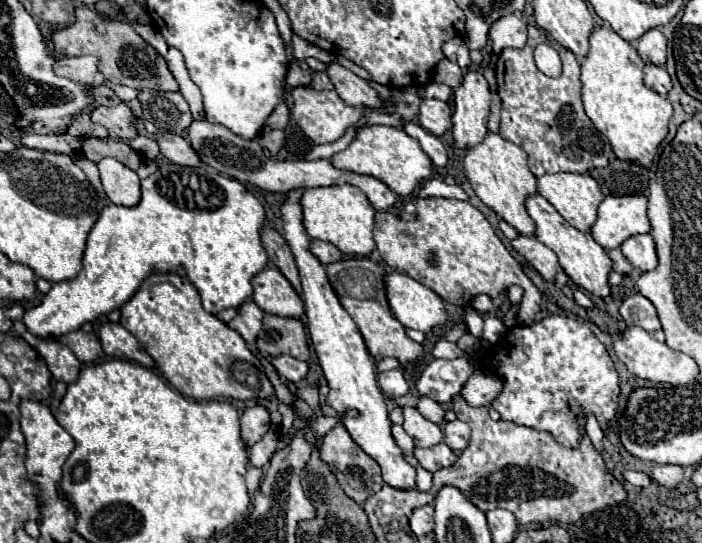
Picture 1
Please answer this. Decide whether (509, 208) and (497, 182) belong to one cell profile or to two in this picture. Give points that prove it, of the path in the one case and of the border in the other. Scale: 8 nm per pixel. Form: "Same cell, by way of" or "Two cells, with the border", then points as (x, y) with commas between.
Same cell, by way of (511, 194)

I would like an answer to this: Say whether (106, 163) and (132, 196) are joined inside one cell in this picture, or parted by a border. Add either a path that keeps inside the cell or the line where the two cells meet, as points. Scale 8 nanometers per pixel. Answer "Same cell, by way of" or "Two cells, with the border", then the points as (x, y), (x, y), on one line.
Same cell, by way of (123, 178)

